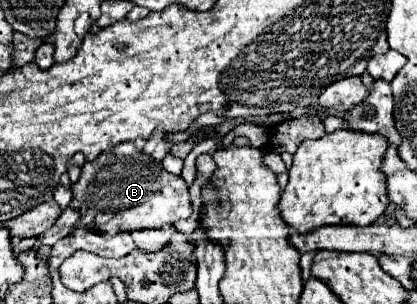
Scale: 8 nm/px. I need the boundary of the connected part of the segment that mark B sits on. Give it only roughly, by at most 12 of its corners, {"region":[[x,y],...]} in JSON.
{"region":[[120,143],[82,167],[70,207],[108,235],[174,225],[184,179]]}

